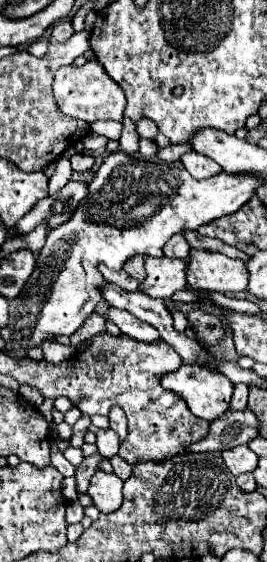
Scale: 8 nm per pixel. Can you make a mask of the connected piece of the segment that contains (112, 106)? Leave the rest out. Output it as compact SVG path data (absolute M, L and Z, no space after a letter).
M90 60L84 66L64 66L54 78L54 96L60 110L66 116L94 122L94 120L122 120L124 112L124 92L120 86L106 76L98 60Z

